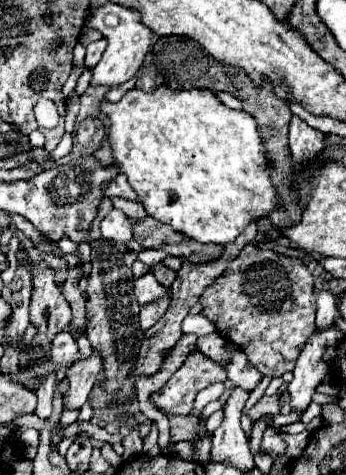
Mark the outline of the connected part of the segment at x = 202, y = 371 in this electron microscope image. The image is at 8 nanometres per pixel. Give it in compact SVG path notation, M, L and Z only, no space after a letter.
M195 353L197 361L185 363L181 371L177 371L165 385L159 389L151 399L163 413L173 413L173 415L189 415L193 409L195 395L215 383L223 381L223 369L215 365L207 355Z

